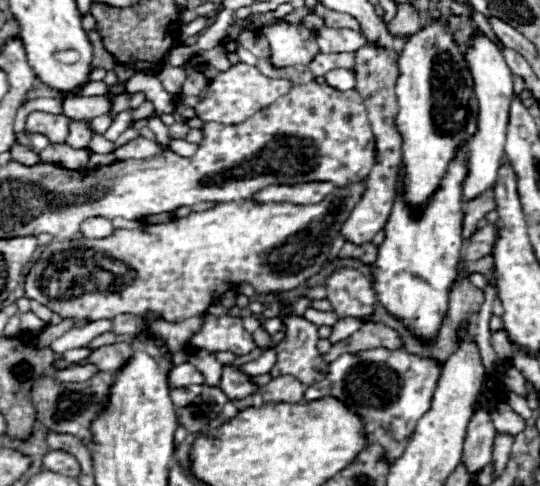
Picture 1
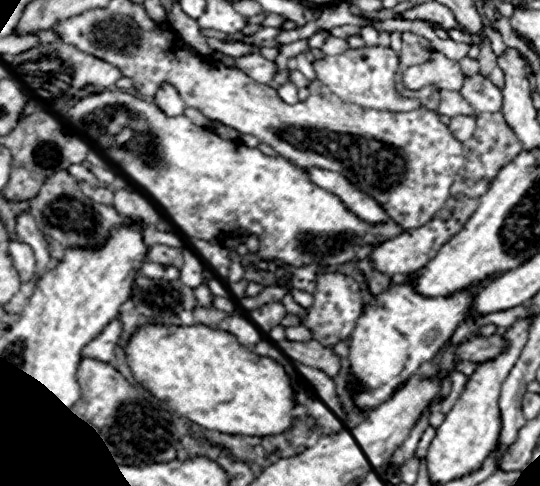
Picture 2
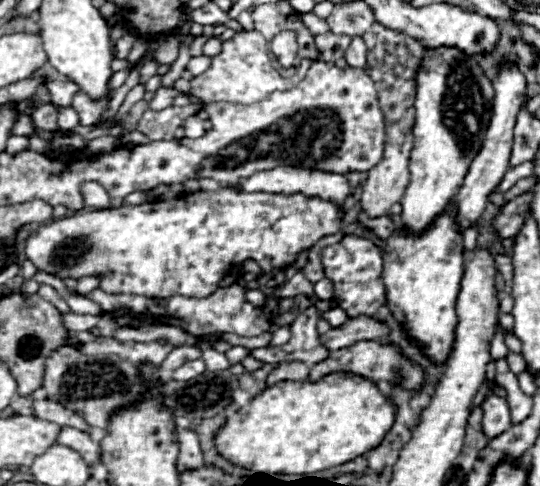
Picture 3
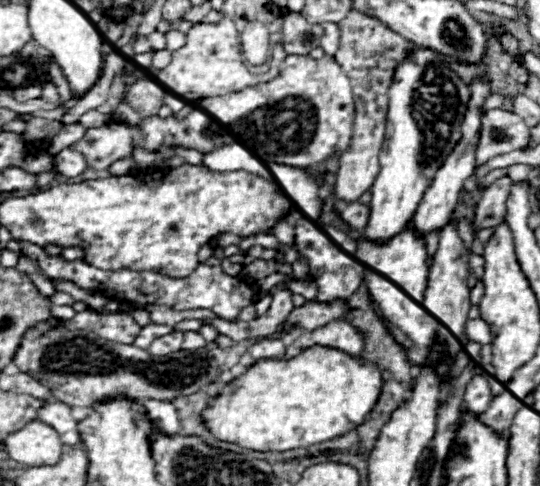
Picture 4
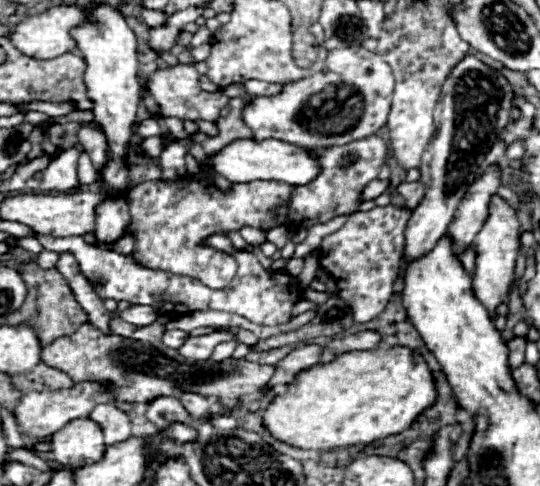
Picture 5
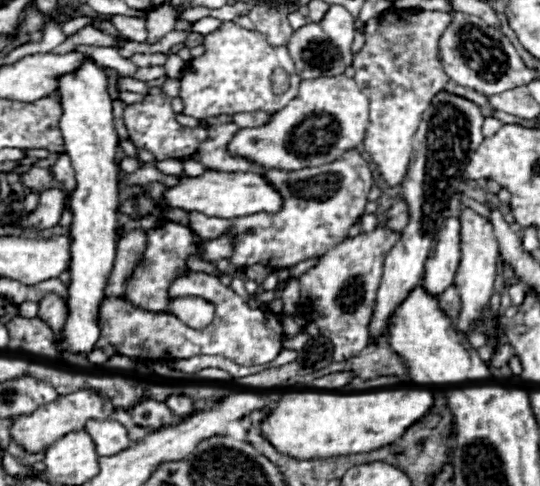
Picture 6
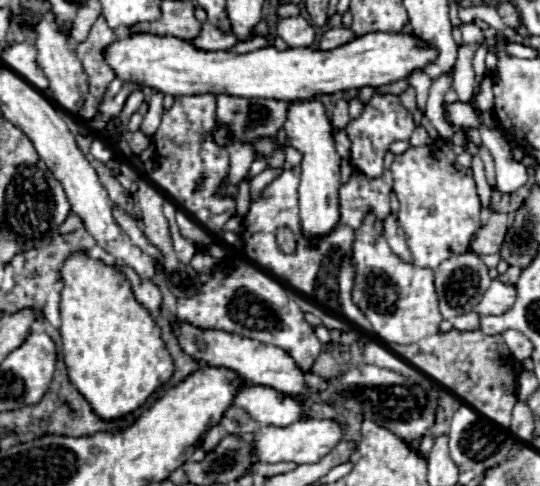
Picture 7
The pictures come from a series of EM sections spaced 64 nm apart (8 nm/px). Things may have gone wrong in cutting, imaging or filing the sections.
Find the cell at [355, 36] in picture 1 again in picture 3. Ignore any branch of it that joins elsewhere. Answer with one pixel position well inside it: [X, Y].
[356, 18]

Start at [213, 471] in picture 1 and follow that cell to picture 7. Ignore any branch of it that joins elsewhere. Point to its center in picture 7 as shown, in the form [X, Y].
[117, 359]

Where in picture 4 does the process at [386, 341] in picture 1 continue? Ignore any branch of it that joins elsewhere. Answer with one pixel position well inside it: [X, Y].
[312, 316]

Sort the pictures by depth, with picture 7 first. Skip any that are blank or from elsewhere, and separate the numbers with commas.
7, 6, 5, 4, 3, 2, 1

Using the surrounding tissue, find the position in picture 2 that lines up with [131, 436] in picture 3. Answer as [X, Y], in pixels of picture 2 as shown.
[73, 291]

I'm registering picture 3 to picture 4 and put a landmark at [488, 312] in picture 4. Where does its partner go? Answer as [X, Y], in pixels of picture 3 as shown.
[518, 320]

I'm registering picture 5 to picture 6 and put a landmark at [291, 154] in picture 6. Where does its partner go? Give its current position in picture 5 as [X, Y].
[313, 126]

